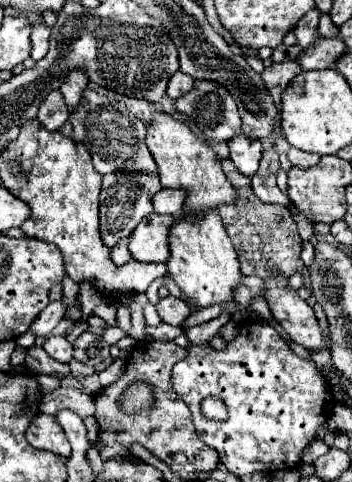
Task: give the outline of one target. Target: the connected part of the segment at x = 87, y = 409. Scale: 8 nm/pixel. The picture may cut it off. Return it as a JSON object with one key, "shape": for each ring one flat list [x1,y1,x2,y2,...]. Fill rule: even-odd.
{"shape":[[60,386,54,392,44,394,40,400,42,400,40,412,44,412,44,414,56,414,62,408,70,408,80,418,88,418,88,416,94,416,94,412,96,412,94,396,90,396,78,388,70,388,70,386]]}

